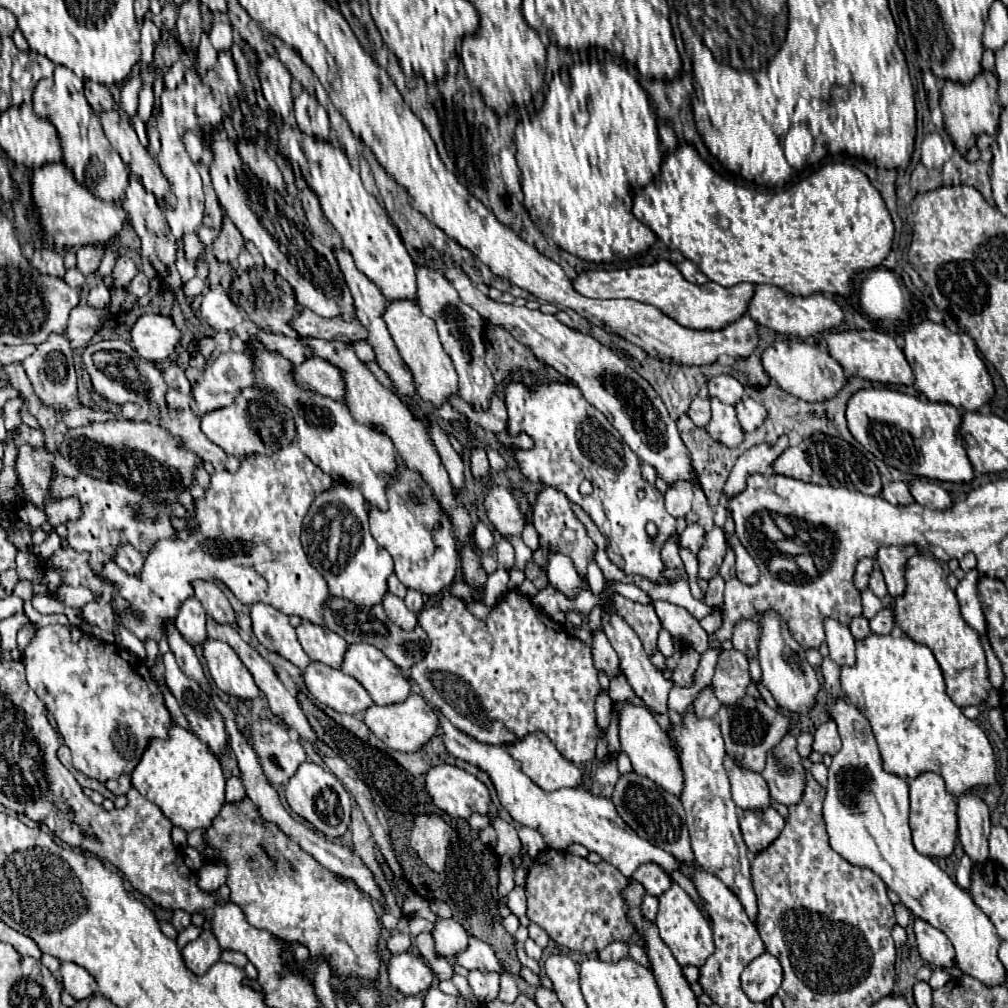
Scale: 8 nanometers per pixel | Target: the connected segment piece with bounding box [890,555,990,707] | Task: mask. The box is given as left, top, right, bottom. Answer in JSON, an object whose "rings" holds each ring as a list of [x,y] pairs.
{"rings":[[[914,555],[906,563],[904,577],[906,577],[906,591],[902,595],[892,597],[890,605],[890,611],[894,611],[894,623],[898,623],[898,627],[908,639],[926,645],[934,653],[944,673],[948,695],[958,707],[984,703],[990,691],[986,657],[978,633],[972,627],[968,627],[960,615],[956,595],[946,583],[944,569],[934,557]]]}

